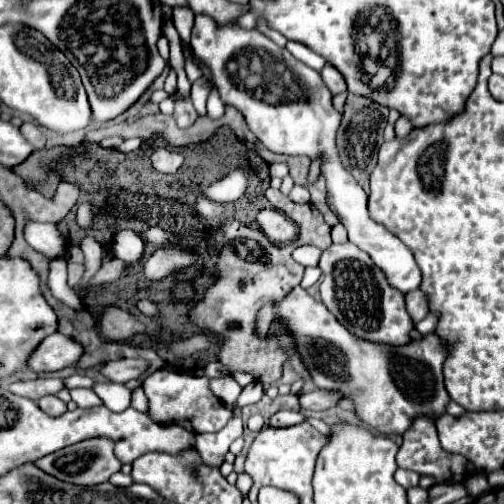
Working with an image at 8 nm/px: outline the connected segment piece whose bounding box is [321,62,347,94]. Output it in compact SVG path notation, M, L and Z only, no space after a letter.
M327 62L327 64L323 66L323 70L321 70L321 76L323 76L323 80L325 80L327 88L329 88L333 94L339 94L339 92L347 90L345 80L343 80L343 74L341 74L341 72L337 72L337 68L335 68L333 64L329 64L329 62Z

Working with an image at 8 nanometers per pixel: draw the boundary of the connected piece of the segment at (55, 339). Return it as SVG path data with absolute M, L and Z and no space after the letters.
M59 332L47 336L29 358L29 368L35 372L55 372L67 366L75 366L85 348Z

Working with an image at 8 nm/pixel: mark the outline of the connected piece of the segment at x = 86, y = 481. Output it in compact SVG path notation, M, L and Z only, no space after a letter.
M97 436L97 438L89 438L83 442L77 442L73 446L67 446L59 452L53 452L51 456L45 456L37 462L37 468L41 468L43 472L47 472L49 476L55 476L57 480L63 482L71 482L71 484L79 484L79 486L95 486L95 484L103 484L107 482L115 472L121 470L121 462L113 452L115 444L111 444L111 440L107 440L105 436Z

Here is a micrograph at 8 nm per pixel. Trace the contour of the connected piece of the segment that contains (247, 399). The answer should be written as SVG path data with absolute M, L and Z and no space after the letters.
M253 381L243 388L236 405L246 406L258 402L263 396L263 386L259 381Z

